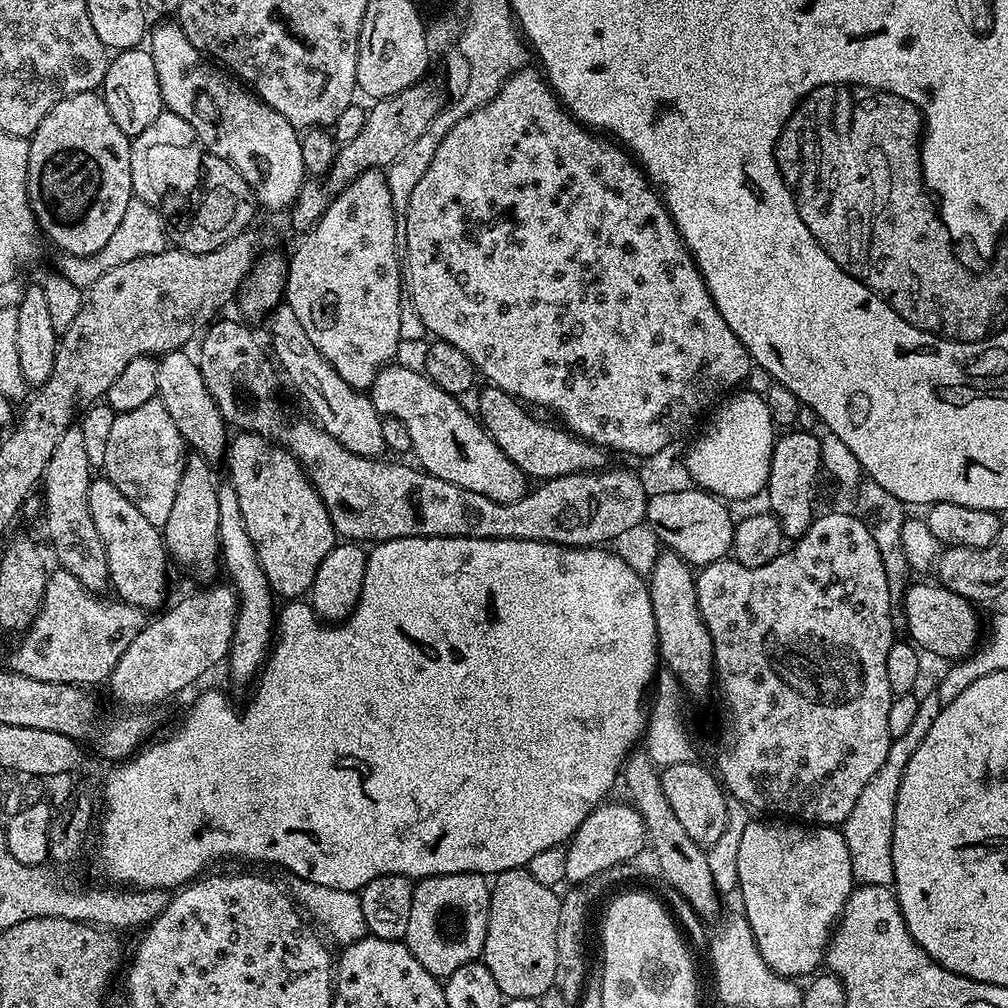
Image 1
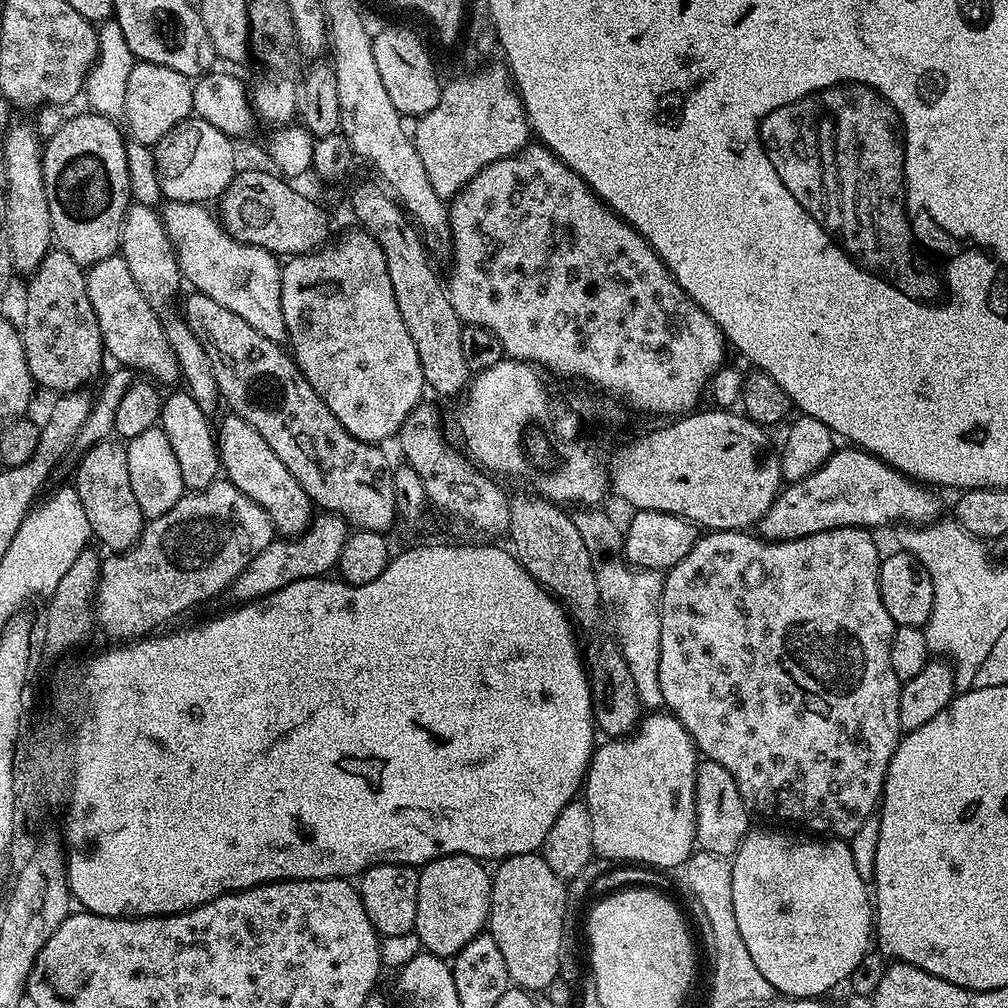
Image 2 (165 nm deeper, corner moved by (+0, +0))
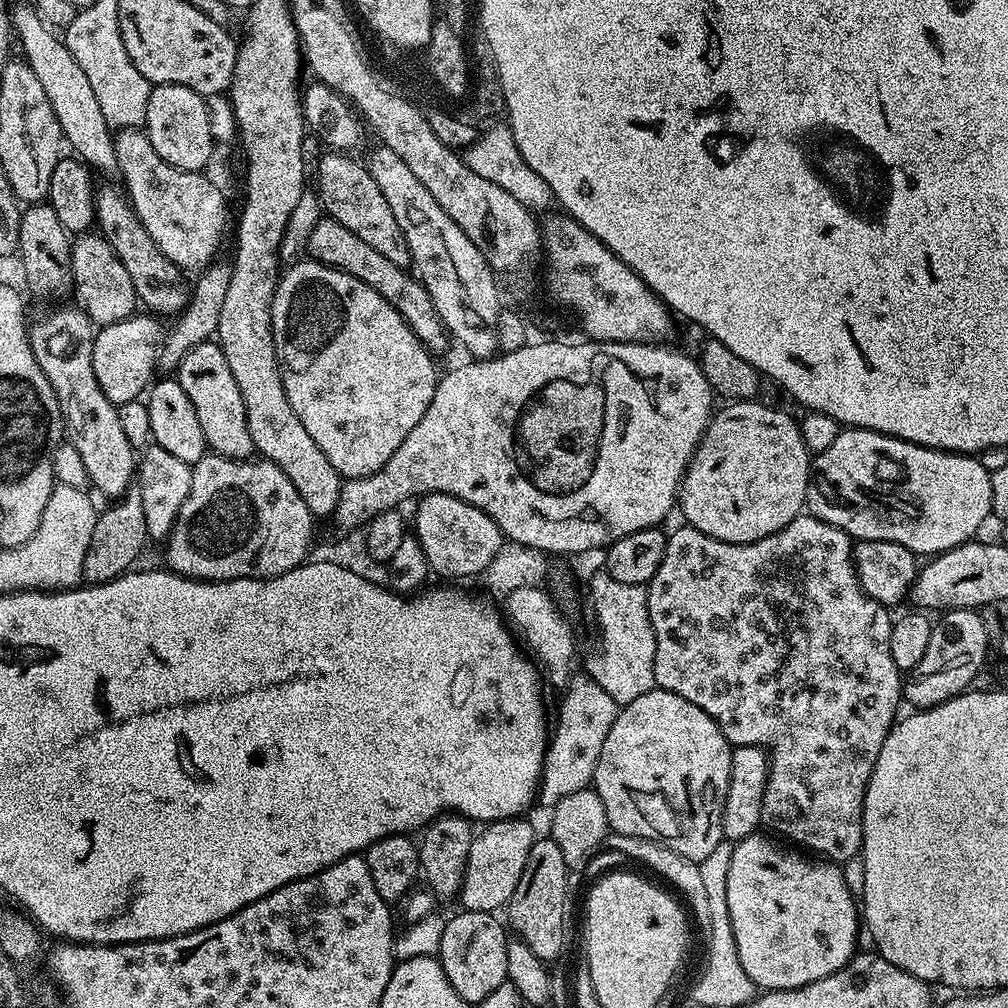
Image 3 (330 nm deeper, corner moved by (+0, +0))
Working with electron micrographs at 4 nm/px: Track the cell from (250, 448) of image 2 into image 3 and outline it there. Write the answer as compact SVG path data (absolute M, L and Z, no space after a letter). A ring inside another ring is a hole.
M219 343L194 346L186 354L186 358L182 358L174 379L182 386L182 390L186 390L186 398L190 398L194 414L198 414L198 423L202 425L202 434L209 449L217 456L227 456L229 460L249 459L254 449L250 430L246 426L246 406Z

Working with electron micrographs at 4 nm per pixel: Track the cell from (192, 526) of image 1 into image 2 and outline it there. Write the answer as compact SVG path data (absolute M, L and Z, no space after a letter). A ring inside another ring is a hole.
M186 390L172 392L163 397L160 405L160 423L158 427L170 438L170 447L182 473L185 489L199 490L210 486L221 475L220 449L216 447L216 432L209 423L209 415L204 414L194 398Z

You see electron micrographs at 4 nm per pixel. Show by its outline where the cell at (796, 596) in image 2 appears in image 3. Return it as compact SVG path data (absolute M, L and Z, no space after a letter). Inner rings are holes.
M801 514L795 516L791 522L782 530L770 534L753 544L727 544L718 538L710 538L702 534L696 528L683 526L677 530L673 536L669 535L666 539L666 550L662 554L662 562L658 570L652 575L646 587L648 589L648 609L650 610L650 622L654 626L654 638L656 639L656 649L654 650L654 678L657 688L665 688L668 692L678 694L678 698L686 698L686 702L694 702L701 710L715 722L722 730L722 734L728 739L729 744L733 746L754 746L766 750L768 757L768 781L764 790L764 801L762 802L761 821L765 825L769 824L776 832L781 832L784 836L789 836L796 845L809 853L815 854L820 858L827 858L832 862L843 862L860 856L860 847L864 839L862 838L862 810L864 809L864 795L870 782L870 774L874 770L874 762L878 762L878 754L882 754L882 742L886 742L888 732L893 724L897 723L898 715L896 711L902 705L902 673L898 666L894 666L894 658L890 658L890 630L894 619L893 613L885 605L879 604L874 598L870 598L864 593L864 588L860 580L856 577L856 566L854 563L854 541L852 537L847 536L842 530L822 522L817 516L811 514Z

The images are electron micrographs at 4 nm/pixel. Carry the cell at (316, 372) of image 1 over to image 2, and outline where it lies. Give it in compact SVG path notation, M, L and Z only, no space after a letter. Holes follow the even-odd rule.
M168 202L163 205L162 219L176 251L181 277L187 283L189 280L195 291L214 298L218 306L234 310L234 314L250 322L258 334L283 345L286 333L282 318L281 261L265 248L238 242L220 223L219 215L210 209L203 204Z

